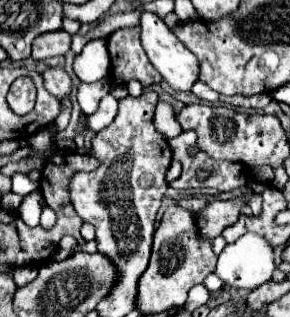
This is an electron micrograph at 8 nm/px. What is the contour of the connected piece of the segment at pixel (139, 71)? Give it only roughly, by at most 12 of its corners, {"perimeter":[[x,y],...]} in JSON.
{"perimeter":[[139,27],[107,41],[115,83],[163,78],[149,63]]}

